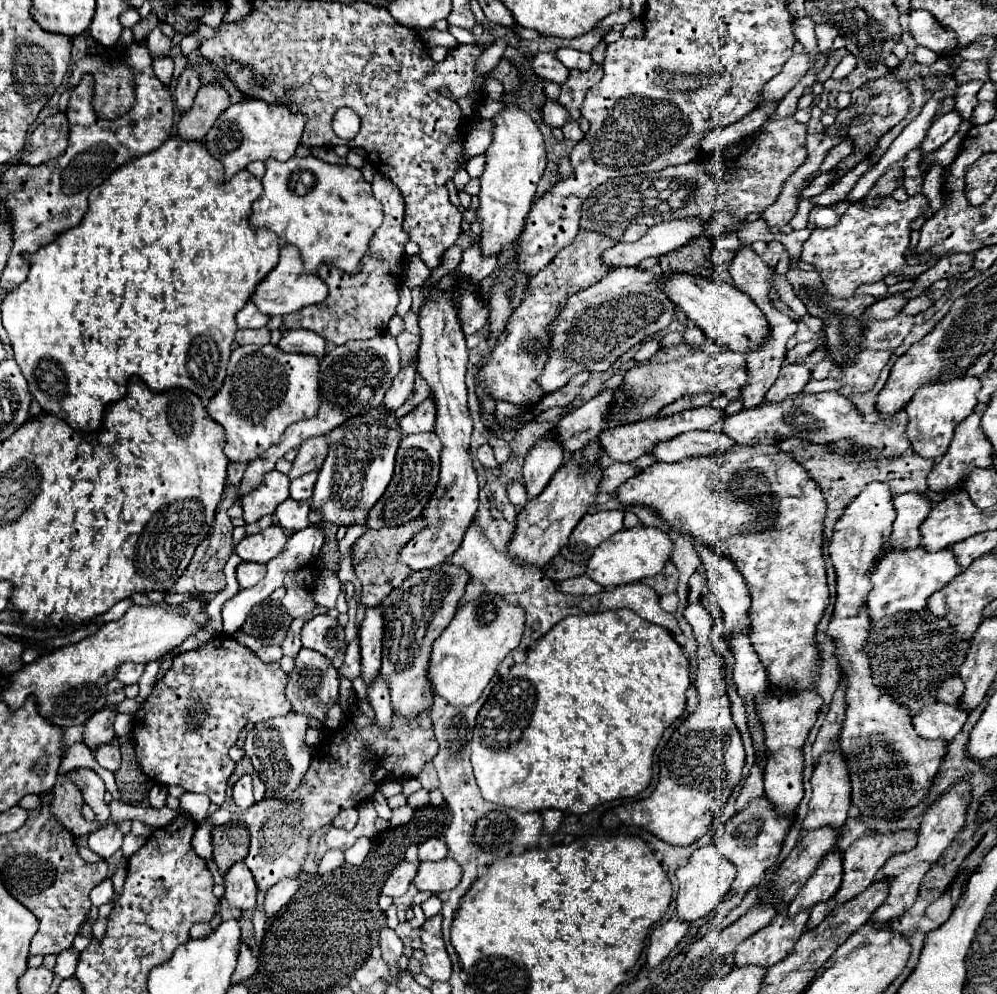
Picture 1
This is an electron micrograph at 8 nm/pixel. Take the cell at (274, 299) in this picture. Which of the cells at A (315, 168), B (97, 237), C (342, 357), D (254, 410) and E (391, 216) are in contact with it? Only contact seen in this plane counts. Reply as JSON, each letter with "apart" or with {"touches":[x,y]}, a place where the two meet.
{"A":{"touches":[300,256]},"B":{"touches":[268,273]},"C":"apart","D":"apart","E":{"touches":[313,304]}}

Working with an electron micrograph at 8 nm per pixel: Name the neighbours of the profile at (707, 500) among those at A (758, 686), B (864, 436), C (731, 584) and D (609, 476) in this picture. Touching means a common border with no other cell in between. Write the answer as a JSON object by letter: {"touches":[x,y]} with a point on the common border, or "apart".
{"A":{"touches":[759,659]},"B":{"touches":[755,443]},"C":{"touches":[737,569]},"D":{"touches":[628,479]}}

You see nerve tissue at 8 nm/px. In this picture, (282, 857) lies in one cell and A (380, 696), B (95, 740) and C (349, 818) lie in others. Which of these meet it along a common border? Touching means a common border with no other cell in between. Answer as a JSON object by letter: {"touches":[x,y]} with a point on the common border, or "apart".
{"A":{"touches":[376,719]},"B":"apart","C":{"touches":[343,810]}}

